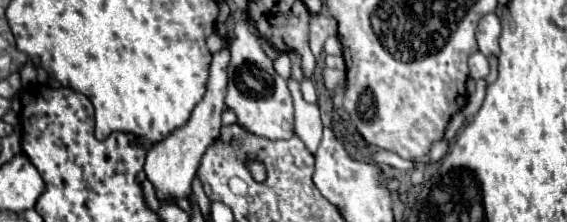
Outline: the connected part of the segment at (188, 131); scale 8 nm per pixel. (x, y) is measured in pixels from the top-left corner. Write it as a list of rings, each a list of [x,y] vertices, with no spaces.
[[[222,49],[220,53],[216,53],[212,57],[212,65],[210,65],[210,77],[208,77],[208,87],[206,87],[206,95],[202,97],[202,101],[194,107],[188,123],[176,131],[172,131],[170,137],[166,137],[164,141],[156,143],[148,153],[146,153],[146,163],[144,163],[144,173],[146,179],[154,185],[156,197],[160,201],[168,201],[174,203],[176,199],[182,197],[190,197],[192,193],[192,179],[198,171],[198,163],[206,151],[206,147],[210,143],[214,143],[214,139],[218,139],[220,135],[220,127],[222,127],[222,113],[228,109],[224,103],[226,97],[226,69],[230,63],[230,51]]]

